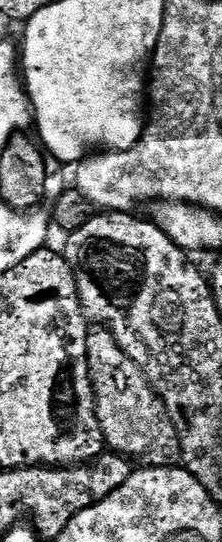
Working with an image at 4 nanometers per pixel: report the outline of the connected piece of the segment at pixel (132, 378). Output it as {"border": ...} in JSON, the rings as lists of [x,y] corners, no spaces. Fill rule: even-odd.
{"border":[[[90,330],[88,364],[90,378],[94,382],[96,416],[100,420],[100,432],[106,446],[113,453],[125,454],[127,458],[146,468],[175,465],[182,457],[176,428],[157,392],[150,387],[137,364],[116,344],[110,330]]]}

